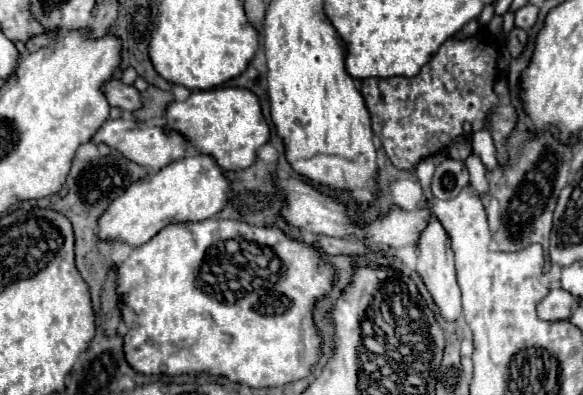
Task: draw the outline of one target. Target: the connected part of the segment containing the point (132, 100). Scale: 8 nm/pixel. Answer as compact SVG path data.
M116 78L104 86L104 92L106 92L110 106L118 106L118 108L128 110L128 112L136 112L138 108L142 108L140 92L134 86L128 86Z

